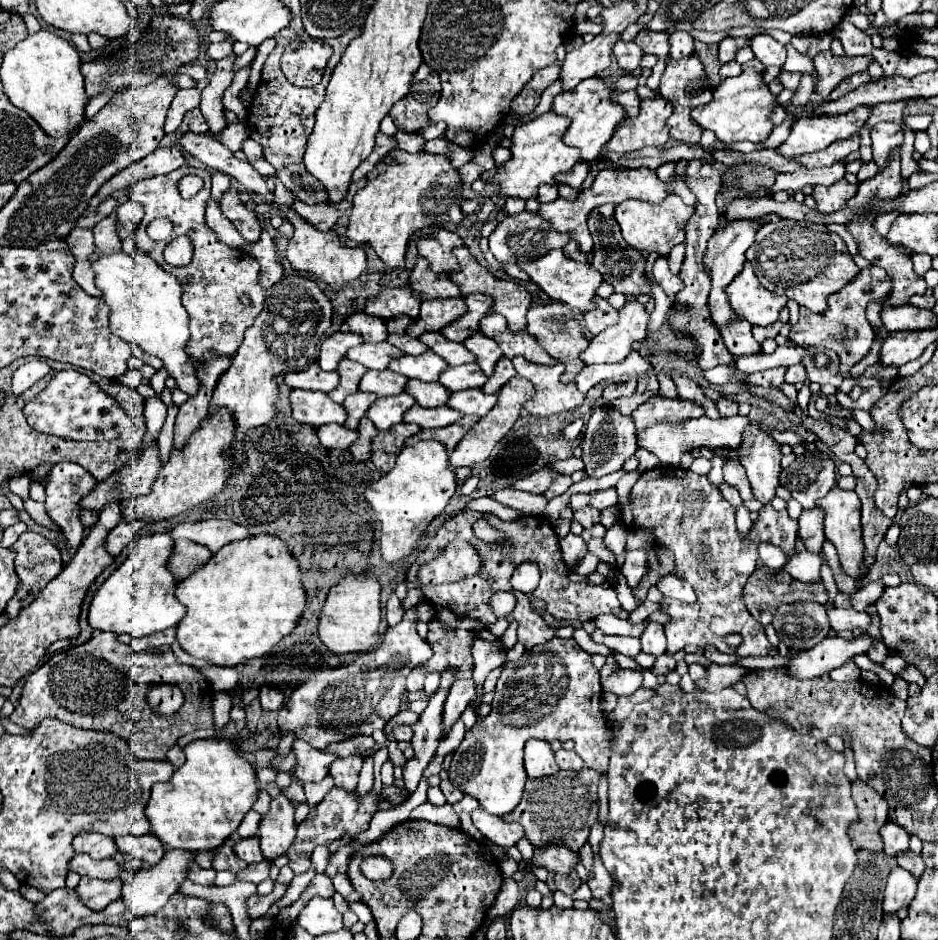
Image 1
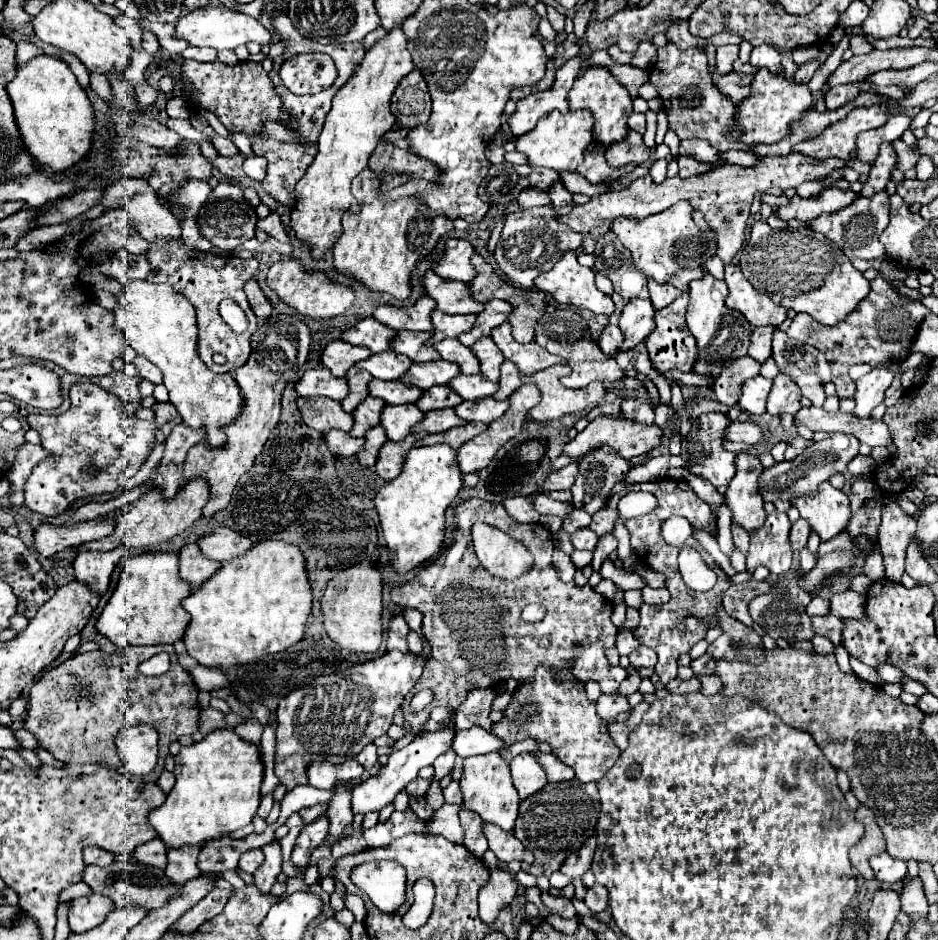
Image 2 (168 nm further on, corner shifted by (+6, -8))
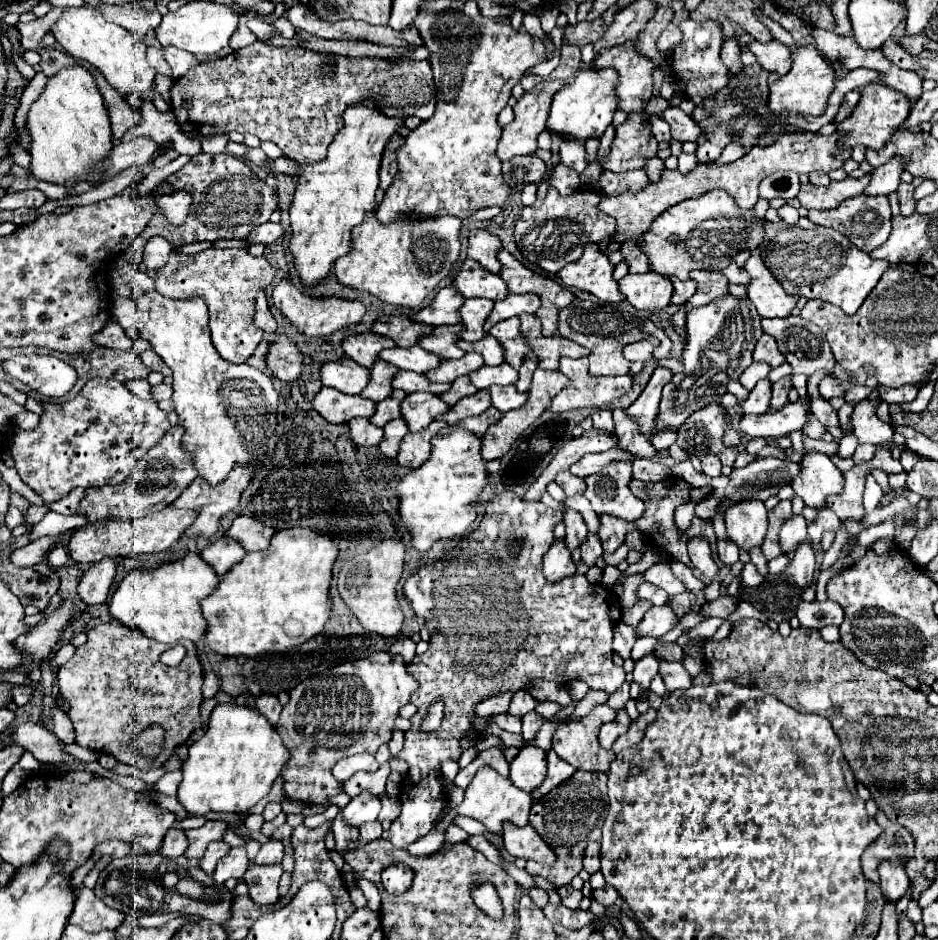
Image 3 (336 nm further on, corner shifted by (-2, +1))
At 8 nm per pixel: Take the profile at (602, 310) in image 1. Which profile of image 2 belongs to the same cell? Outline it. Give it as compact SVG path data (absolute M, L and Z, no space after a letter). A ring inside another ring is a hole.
M609 326L609 328L603 330L603 334L599 336L597 342L599 342L599 346L601 346L601 350L603 350L605 354L617 358L617 356L621 354L619 348L621 348L621 344L623 344L623 332L621 332L617 326Z

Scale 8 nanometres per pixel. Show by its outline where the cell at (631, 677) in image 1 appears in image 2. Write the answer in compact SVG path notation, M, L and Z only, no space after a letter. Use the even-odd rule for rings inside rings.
M617 692L615 694L601 694L601 698L597 700L597 716L599 720L609 726L615 722L617 714L621 712L627 712L629 710L629 702L627 702L627 696L619 696Z

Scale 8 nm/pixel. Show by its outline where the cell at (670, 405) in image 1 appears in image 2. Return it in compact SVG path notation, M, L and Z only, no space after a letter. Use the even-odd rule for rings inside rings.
M599 416L593 422L587 424L587 428L583 432L579 432L573 440L569 440L563 448L563 456L569 456L571 460L579 460L585 454L601 448L601 446L609 446L613 448L621 458L631 460L633 456L641 456L647 450L653 450L655 446L659 446L661 442L661 434L663 430L659 430L655 424L653 426L645 426L639 424L635 420L623 420L623 418L607 418L607 416Z

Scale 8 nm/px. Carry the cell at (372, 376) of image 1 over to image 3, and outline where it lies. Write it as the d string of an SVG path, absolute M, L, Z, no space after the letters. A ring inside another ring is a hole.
M399 371L393 377L393 389L403 389L405 393L415 393L415 391L429 391L435 395L445 393L451 385L449 383L431 383L425 375L413 373L413 371Z

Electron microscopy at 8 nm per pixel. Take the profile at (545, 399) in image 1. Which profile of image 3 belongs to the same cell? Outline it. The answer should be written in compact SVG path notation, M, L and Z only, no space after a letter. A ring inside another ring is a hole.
M587 357L561 359L559 371L569 379L569 383L553 397L551 411L563 413L581 407L603 407L631 389L631 375L593 377L587 373L587 367Z

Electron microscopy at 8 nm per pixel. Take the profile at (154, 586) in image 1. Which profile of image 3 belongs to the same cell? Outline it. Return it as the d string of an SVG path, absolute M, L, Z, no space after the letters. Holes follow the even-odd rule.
M187 553L183 559L161 563L153 569L133 569L113 593L109 613L115 621L143 631L147 637L177 645L181 639L197 641L203 637L207 623L201 615L199 601L205 599L219 583L215 571L195 553Z

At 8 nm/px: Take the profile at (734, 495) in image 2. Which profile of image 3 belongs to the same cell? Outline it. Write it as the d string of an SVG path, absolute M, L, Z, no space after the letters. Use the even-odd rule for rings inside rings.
M737 501L725 511L727 539L741 549L761 547L767 533L767 509L763 501Z

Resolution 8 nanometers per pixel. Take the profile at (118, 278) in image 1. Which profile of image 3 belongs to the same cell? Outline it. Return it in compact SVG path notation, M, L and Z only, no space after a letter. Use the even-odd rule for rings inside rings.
M145 291L137 301L137 327L141 337L151 343L151 351L155 351L173 371L173 401L175 411L179 415L179 425L185 427L183 447L193 453L195 467L201 477L210 485L218 485L225 480L235 461L251 463L257 469L271 463L271 455L277 443L275 437L275 411L277 411L277 391L273 387L271 377L263 371L241 363L233 365L223 361L211 343L209 335L209 313L207 305L201 297L191 299L169 299L159 291Z

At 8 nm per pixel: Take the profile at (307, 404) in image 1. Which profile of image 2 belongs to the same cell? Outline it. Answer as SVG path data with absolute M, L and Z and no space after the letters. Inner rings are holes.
M299 398L297 406L303 422L321 434L327 434L333 428L349 432L353 426L353 416L347 414L341 404L331 398Z

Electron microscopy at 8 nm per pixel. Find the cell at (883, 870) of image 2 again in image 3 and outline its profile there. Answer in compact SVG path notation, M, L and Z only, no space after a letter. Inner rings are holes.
M883 861L883 865L879 865L879 875L883 897L889 903L897 903L909 889L905 865L889 865L889 861Z

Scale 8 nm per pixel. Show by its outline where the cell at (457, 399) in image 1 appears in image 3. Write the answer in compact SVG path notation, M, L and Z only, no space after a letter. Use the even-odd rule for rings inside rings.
M491 385L489 393L491 393L493 407L499 409L501 413L507 413L511 409L519 409L527 401L527 393L519 393L515 389L515 385L507 385L507 387Z

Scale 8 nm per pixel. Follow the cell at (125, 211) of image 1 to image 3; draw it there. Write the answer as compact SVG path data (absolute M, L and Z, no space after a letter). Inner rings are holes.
M151 237L149 243L145 243L145 255L143 255L145 267L147 269L159 269L159 265L163 265L163 261L167 261L171 249L173 249L173 245L167 239Z

